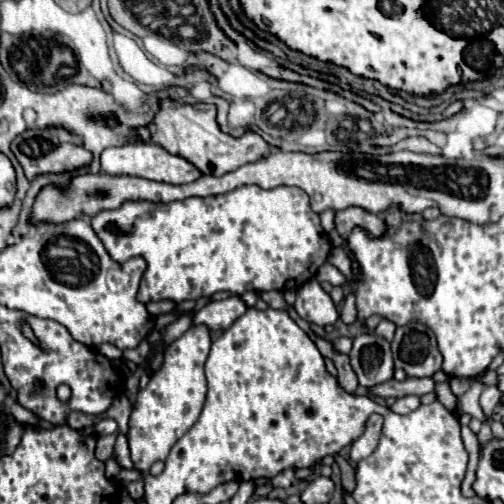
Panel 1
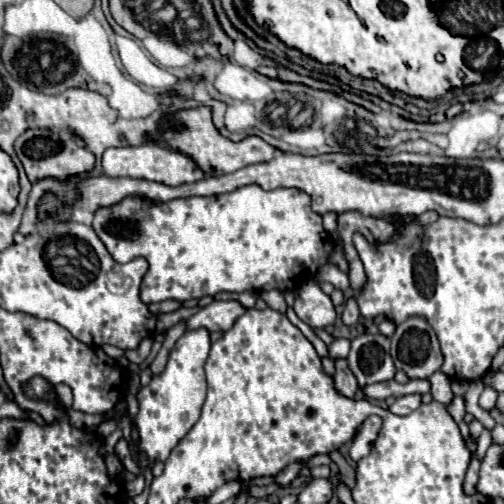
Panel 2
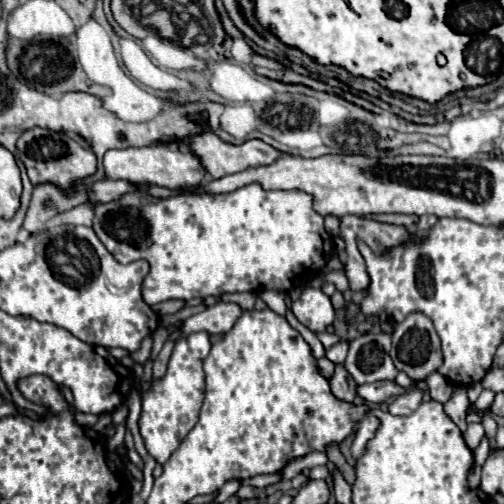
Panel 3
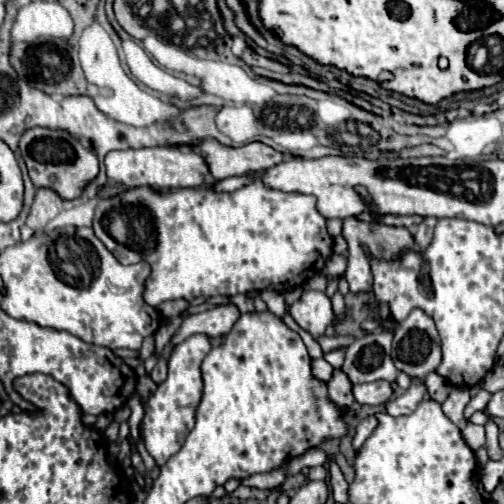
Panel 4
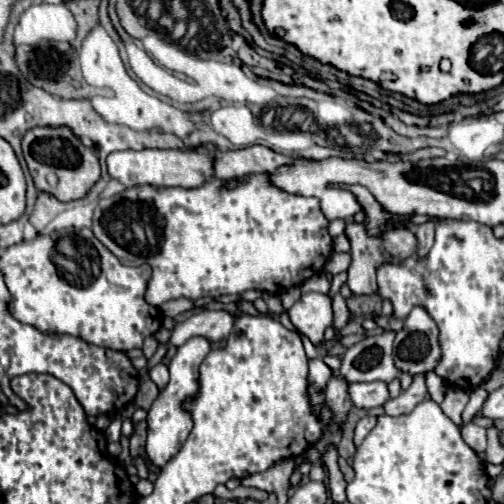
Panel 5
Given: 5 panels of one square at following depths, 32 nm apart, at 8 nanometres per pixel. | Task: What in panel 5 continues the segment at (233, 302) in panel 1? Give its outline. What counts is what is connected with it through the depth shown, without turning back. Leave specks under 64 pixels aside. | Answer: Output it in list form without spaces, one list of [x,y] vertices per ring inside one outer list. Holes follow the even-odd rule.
[[[206,310],[180,322],[170,336],[170,344],[180,346],[192,336],[204,336],[208,342],[222,342],[228,338],[234,320],[236,318],[224,310]]]

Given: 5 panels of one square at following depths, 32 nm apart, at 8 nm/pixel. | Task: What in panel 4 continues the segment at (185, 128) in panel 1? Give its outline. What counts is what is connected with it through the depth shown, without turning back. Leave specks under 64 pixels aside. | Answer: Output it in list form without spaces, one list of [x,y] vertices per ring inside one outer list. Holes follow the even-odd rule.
[[[204,140],[198,144],[198,148],[204,152],[214,180],[244,176],[248,172],[264,172],[284,160],[280,152],[260,142],[252,142],[240,148],[226,148],[216,140]]]

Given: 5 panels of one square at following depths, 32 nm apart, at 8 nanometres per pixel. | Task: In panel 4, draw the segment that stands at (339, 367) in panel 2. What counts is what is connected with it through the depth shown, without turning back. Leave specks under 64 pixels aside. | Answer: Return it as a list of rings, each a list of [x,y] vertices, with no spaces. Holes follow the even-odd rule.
[[[336,370],[328,382],[328,398],[332,400],[332,404],[336,404],[336,408],[348,410],[350,404],[354,404],[350,388],[352,388],[352,382],[346,378],[346,374]]]

